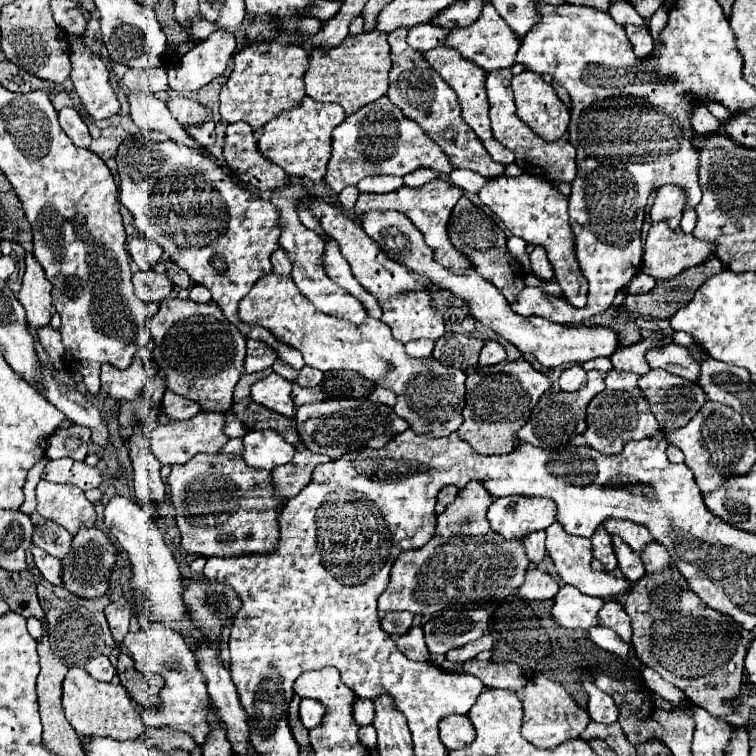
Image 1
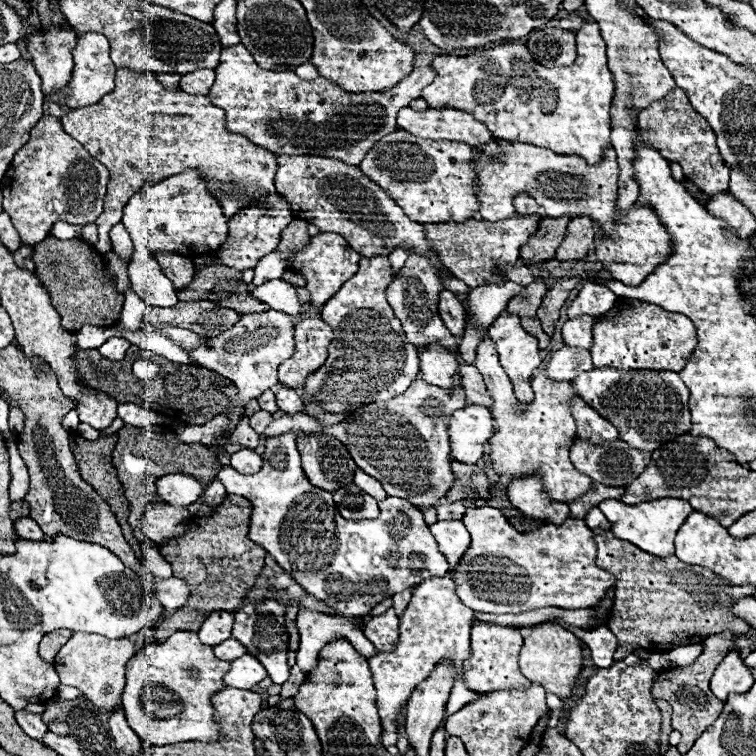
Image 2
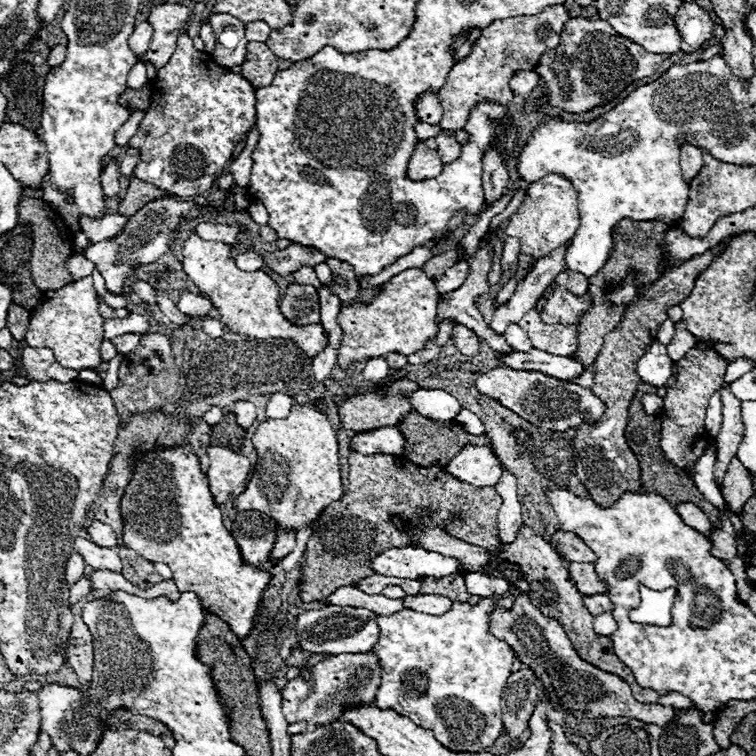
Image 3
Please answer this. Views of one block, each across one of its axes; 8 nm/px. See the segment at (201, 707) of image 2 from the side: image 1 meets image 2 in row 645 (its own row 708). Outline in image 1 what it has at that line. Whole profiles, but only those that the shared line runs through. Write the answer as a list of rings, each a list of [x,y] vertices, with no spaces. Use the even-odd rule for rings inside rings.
[[[152,622],[148,626],[148,630],[136,630],[136,632],[128,632],[124,636],[124,642],[122,642],[128,650],[130,650],[130,656],[134,658],[138,670],[142,672],[156,672],[156,674],[162,674],[164,680],[166,680],[166,686],[164,690],[160,692],[160,706],[152,706],[152,708],[146,708],[142,712],[142,718],[144,718],[144,724],[148,728],[158,728],[158,726],[172,726],[174,730],[182,730],[182,732],[188,732],[192,734],[192,738],[202,744],[206,740],[206,734],[210,732],[208,728],[208,722],[206,722],[206,706],[208,706],[208,690],[206,690],[206,682],[204,682],[204,676],[200,674],[198,666],[196,666],[196,658],[186,642],[186,638],[182,634],[176,634],[176,630],[170,630],[168,626],[160,626],[160,622]]]

